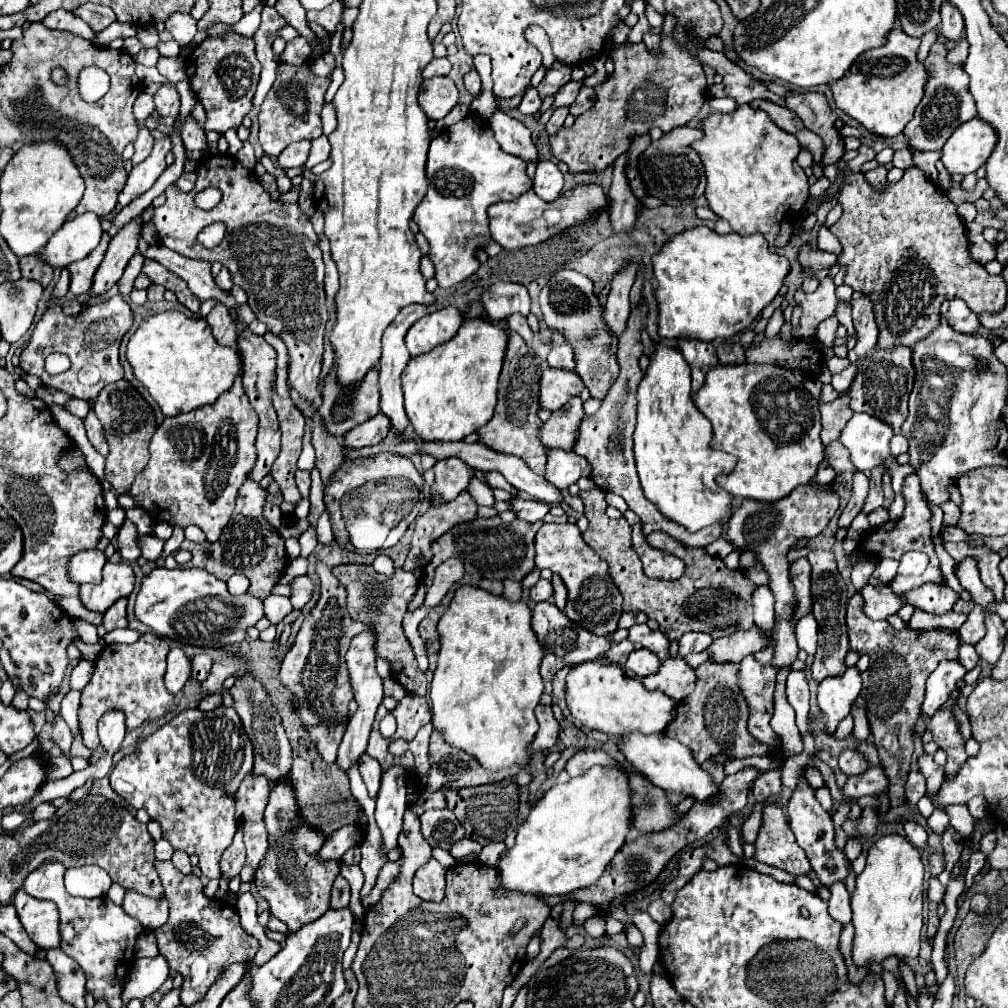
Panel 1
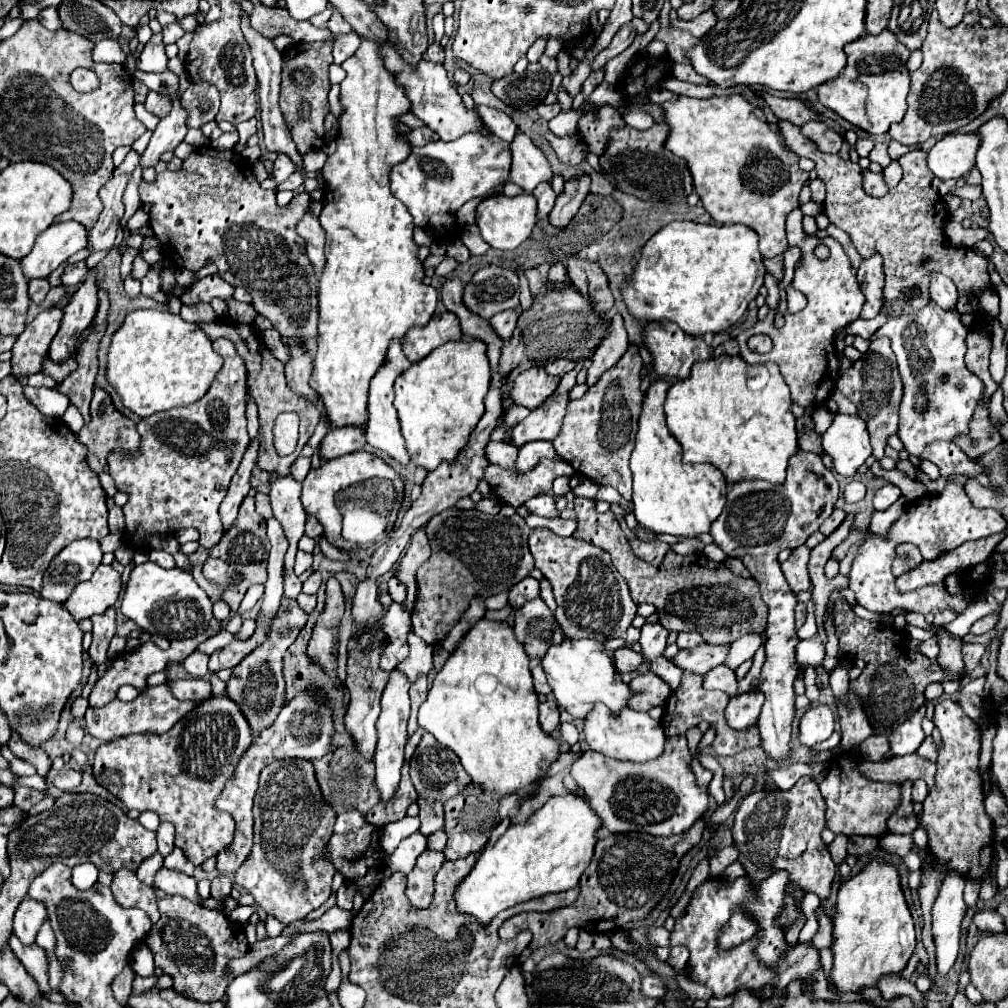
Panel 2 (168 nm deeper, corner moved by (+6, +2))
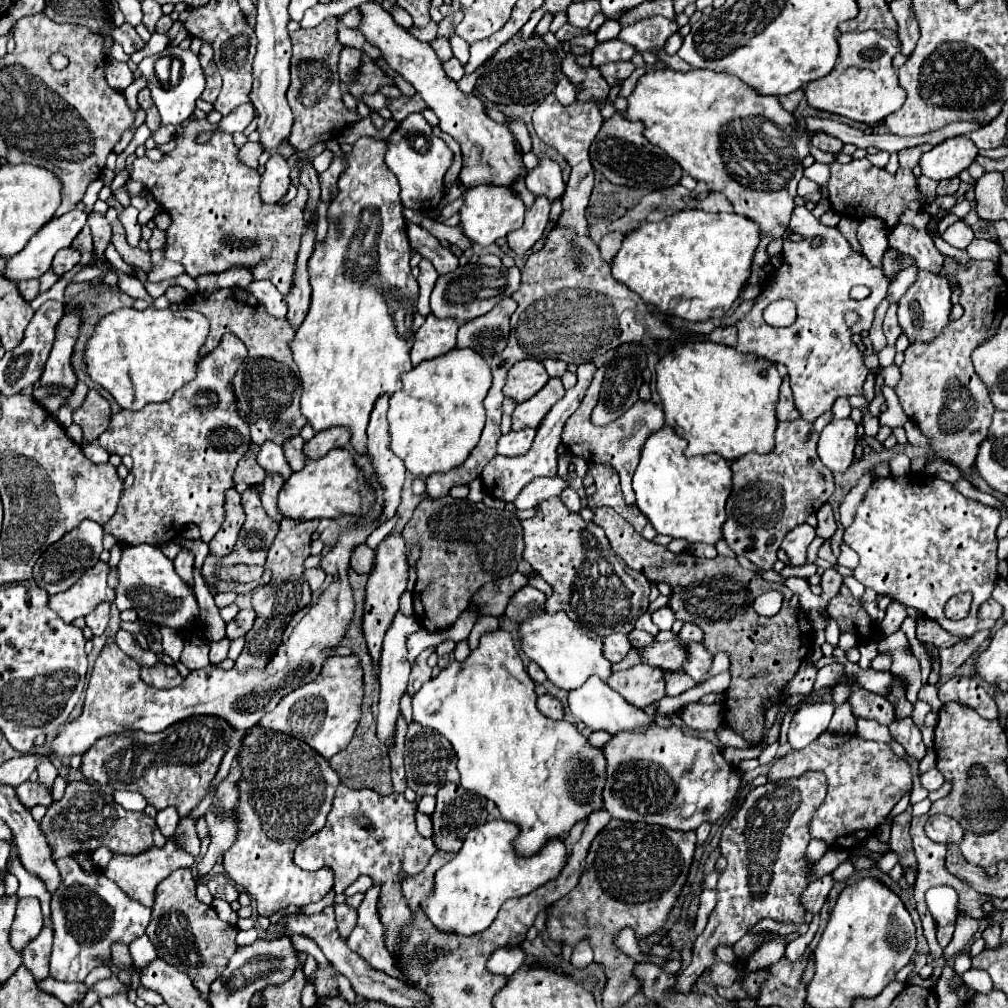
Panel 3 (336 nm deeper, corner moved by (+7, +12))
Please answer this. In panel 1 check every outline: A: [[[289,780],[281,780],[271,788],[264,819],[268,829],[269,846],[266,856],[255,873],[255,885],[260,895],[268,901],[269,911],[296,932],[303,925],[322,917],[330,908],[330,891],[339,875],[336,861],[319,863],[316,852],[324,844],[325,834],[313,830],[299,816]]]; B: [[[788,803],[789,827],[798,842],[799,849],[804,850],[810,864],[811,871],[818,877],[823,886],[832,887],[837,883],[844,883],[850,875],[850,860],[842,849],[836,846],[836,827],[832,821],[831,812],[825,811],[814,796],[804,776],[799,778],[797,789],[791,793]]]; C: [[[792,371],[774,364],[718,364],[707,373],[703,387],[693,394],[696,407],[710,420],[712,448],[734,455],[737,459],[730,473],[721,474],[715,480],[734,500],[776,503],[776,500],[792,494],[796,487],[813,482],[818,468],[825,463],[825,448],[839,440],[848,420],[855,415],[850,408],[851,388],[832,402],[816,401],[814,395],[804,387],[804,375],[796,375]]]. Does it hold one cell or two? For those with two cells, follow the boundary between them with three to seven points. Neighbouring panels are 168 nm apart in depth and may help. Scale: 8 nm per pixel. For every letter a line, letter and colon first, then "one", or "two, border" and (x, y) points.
A: one
B: one
C: two, border (820, 401), (820, 438), (826, 446)

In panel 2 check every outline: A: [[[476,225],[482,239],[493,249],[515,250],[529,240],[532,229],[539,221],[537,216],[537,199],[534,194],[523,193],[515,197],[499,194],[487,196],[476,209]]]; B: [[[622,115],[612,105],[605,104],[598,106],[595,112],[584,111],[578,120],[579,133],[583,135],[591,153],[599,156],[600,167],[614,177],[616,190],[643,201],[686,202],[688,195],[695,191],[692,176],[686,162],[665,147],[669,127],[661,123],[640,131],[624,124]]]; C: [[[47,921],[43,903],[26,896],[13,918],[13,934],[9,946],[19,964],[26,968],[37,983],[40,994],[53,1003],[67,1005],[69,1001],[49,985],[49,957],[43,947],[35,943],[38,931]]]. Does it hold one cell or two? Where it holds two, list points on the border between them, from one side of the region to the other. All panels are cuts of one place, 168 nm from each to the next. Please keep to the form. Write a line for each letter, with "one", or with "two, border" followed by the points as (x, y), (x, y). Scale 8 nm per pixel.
A: one
B: two, border (623, 125), (614, 127), (608, 133), (607, 145), (598, 155)
C: two, border (12, 934), (23, 944), (34, 943)

